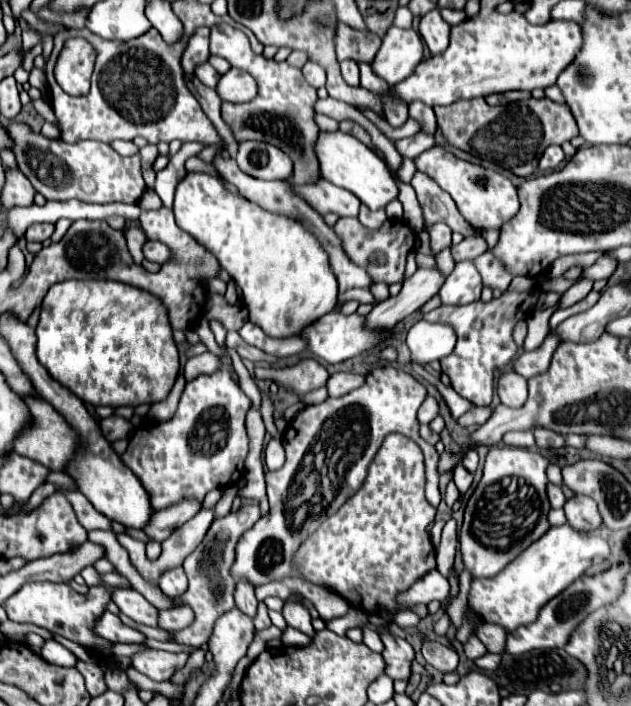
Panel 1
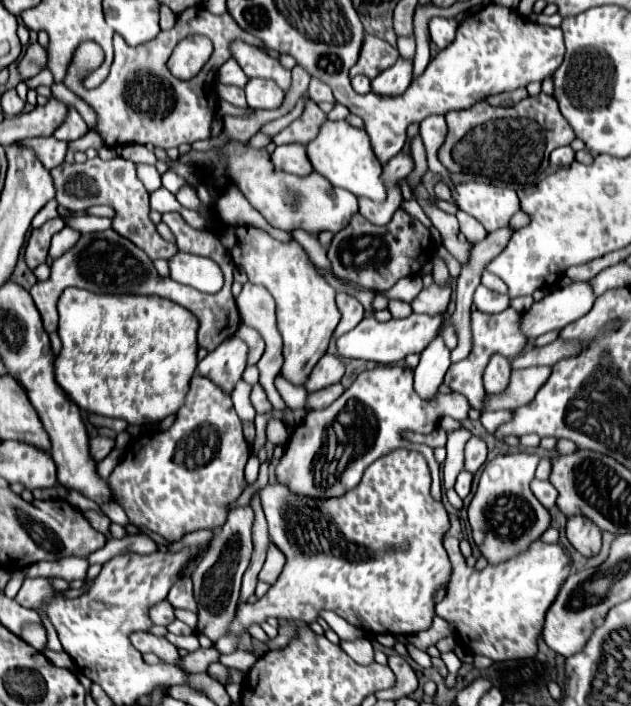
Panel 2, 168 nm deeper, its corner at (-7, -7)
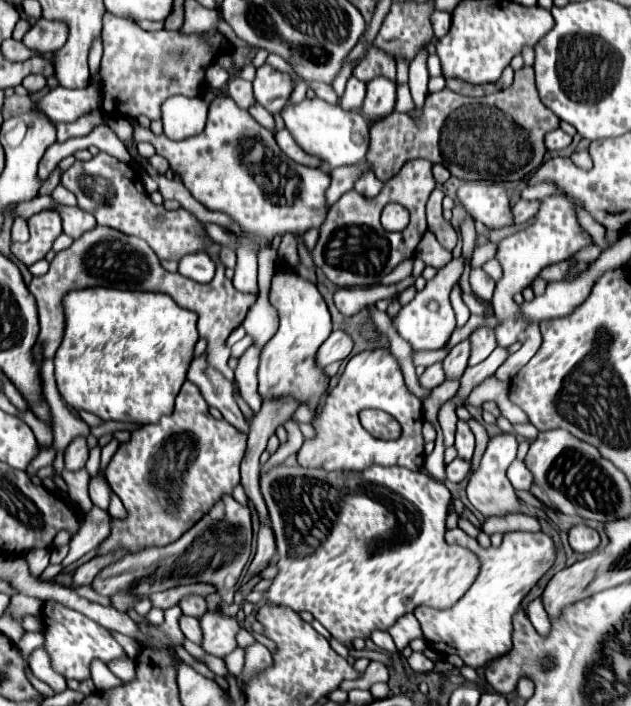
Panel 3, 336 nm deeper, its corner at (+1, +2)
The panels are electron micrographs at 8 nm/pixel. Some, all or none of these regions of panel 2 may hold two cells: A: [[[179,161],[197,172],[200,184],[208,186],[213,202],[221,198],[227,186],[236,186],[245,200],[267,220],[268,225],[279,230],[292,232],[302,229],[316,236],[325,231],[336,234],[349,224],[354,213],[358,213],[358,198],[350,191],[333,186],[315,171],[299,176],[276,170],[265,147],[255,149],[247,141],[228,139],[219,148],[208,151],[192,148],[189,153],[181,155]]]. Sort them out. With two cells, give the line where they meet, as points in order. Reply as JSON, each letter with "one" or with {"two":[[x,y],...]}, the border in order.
{"A":"one"}

